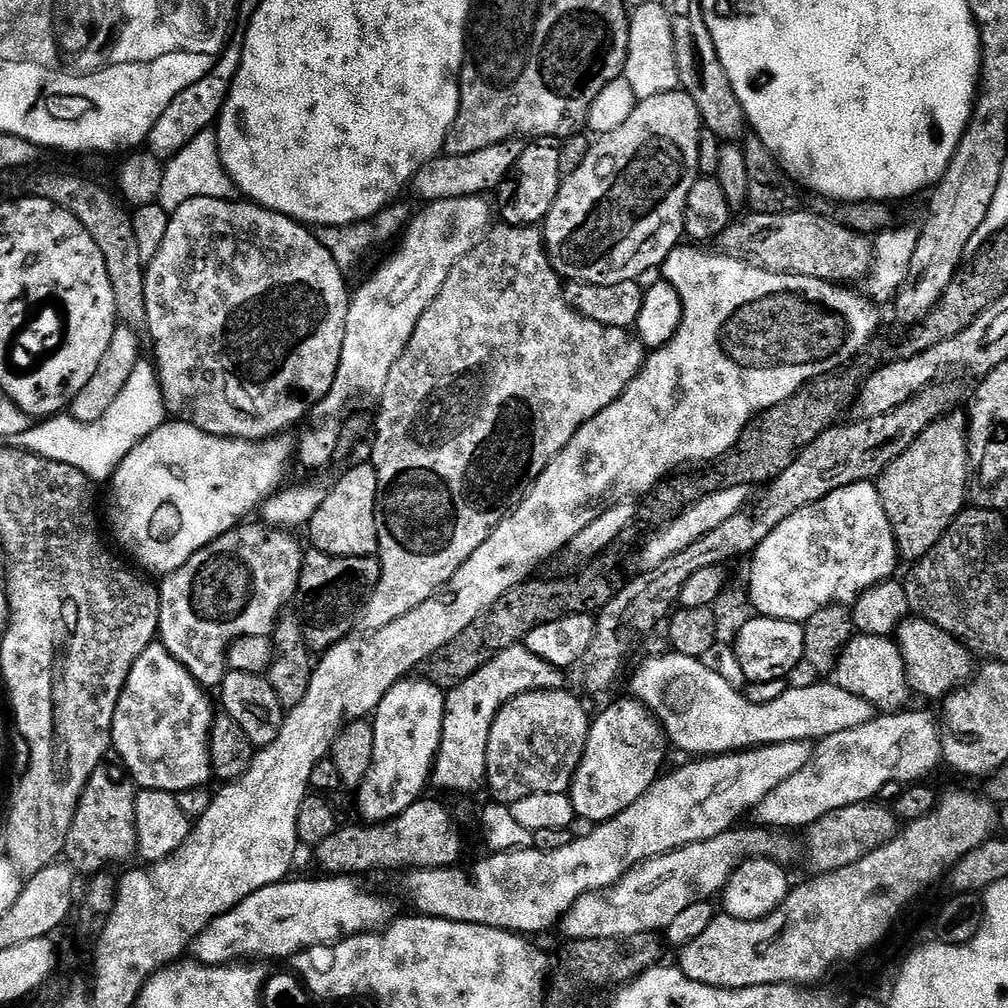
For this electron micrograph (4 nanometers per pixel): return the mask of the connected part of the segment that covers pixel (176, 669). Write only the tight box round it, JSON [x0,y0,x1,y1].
[112,642,214,792]

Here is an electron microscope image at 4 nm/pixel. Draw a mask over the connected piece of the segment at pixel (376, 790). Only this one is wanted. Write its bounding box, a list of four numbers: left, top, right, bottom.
[354,678,447,824]

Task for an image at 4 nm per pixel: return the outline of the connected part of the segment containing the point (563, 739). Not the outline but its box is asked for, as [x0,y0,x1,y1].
[487,688,594,806]

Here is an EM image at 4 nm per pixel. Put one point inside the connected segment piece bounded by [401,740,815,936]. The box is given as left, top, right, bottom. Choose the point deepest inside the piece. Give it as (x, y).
(526, 891)

